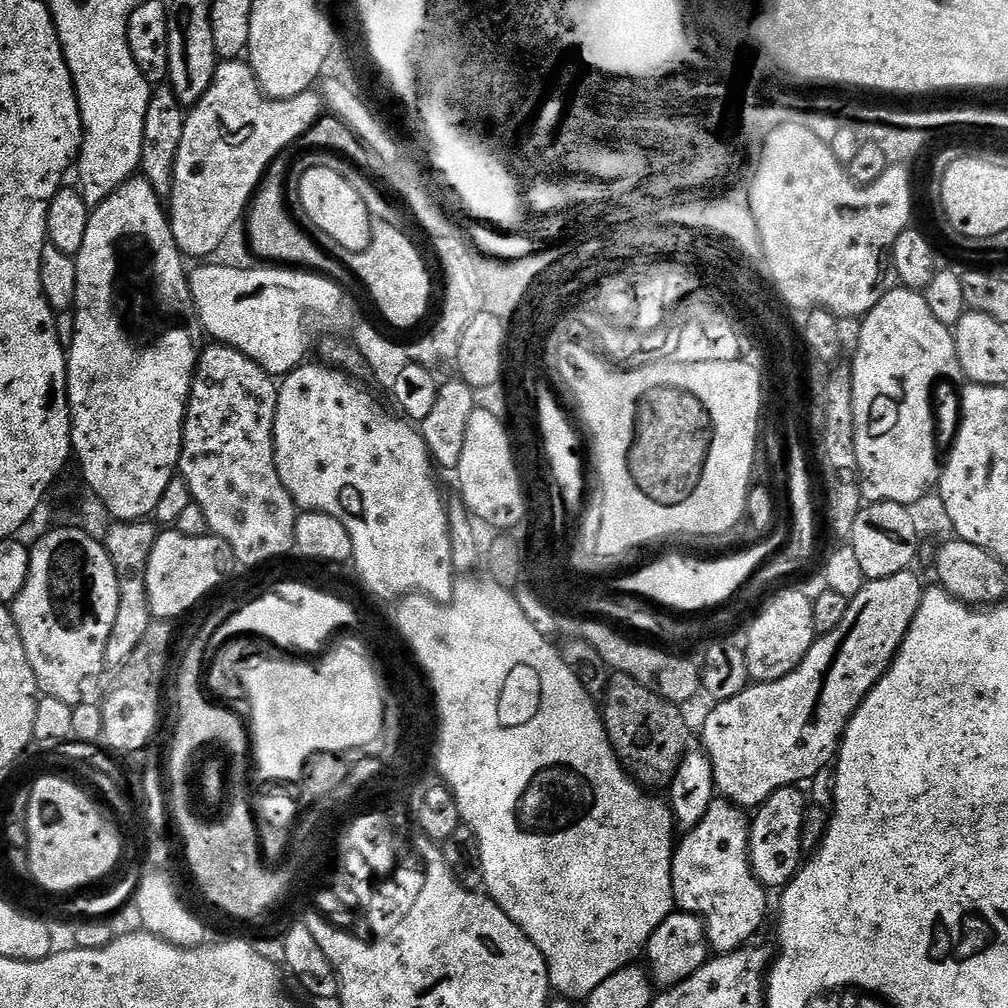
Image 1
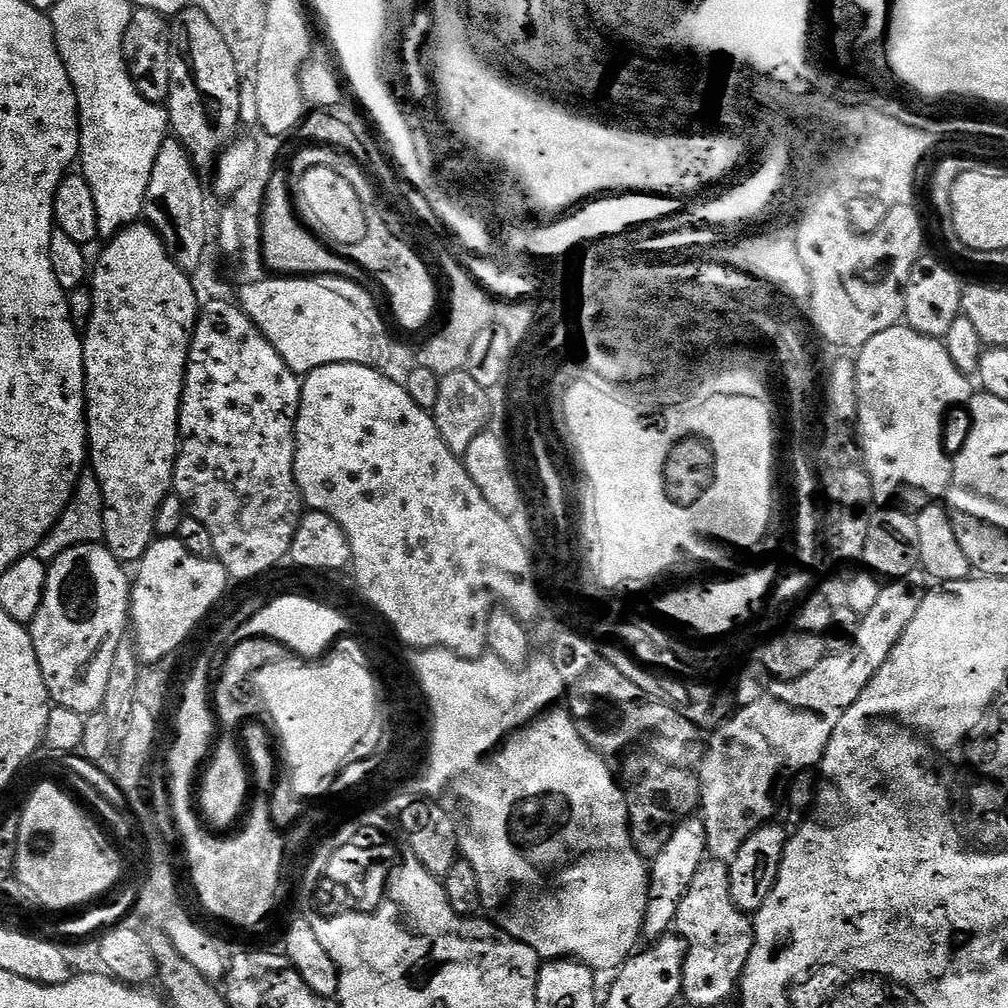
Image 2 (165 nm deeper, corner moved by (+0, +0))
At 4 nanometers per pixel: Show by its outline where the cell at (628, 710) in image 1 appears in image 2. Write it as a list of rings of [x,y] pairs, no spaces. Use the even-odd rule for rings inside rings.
[[[632,750],[627,753],[623,757],[624,765],[621,766],[620,772],[618,768],[618,780],[624,789],[624,801],[626,802],[626,806],[628,807],[628,833],[632,835],[632,844],[636,847],[636,853],[640,856],[643,856],[645,861],[650,862],[658,853],[662,850],[662,846],[666,846],[667,839],[670,838],[670,834],[675,830],[677,824],[680,821],[684,820],[685,817],[695,813],[700,806],[700,777],[697,775],[695,771],[692,772],[688,768],[688,766],[681,766],[680,764],[670,764],[668,761],[664,760],[660,756],[656,755],[655,752],[651,750],[643,750],[644,752],[636,752],[640,750]]]

